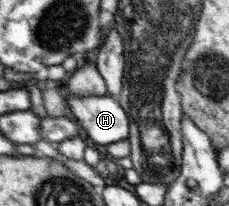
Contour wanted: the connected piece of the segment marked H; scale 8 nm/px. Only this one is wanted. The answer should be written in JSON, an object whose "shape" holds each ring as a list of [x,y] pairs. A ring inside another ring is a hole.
{"shape":[[[66,94],[74,122],[85,130],[94,143],[106,144],[128,136],[127,111],[110,95]]]}

